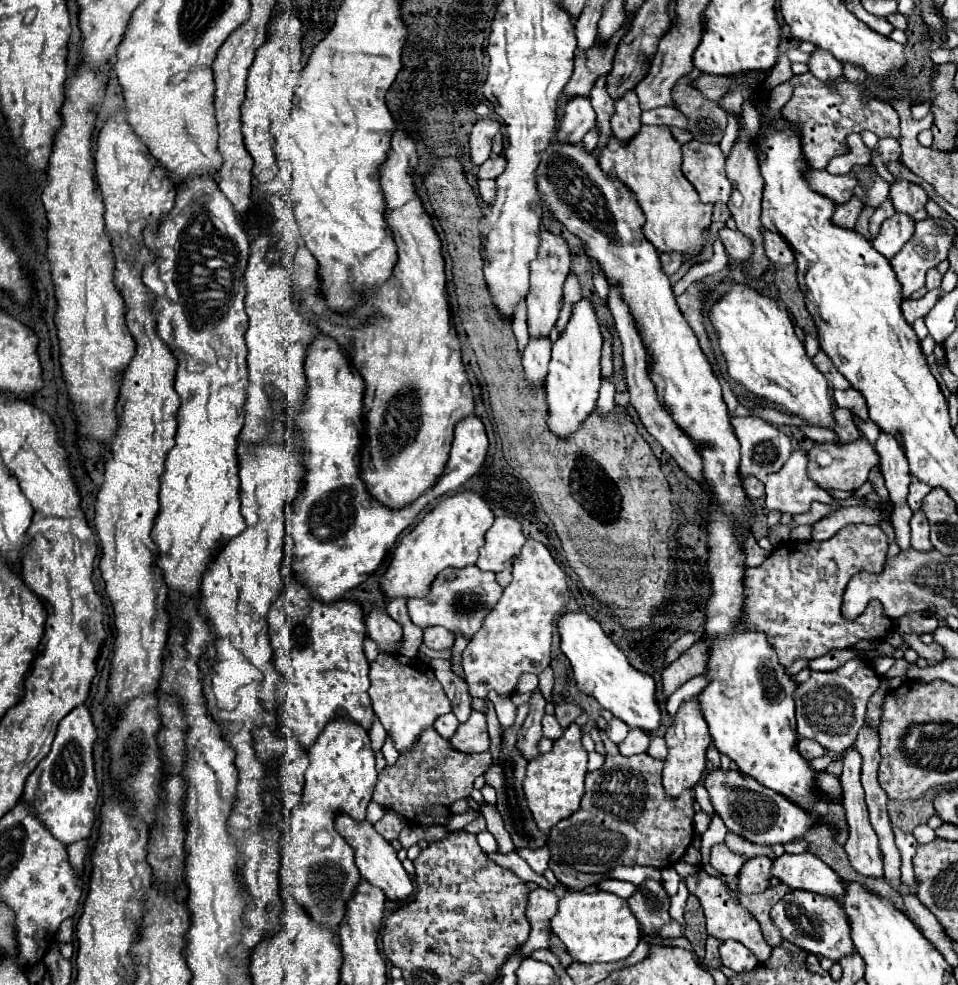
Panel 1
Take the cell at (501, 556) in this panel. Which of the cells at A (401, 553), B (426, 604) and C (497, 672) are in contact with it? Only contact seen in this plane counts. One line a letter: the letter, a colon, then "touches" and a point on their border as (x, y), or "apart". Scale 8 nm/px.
A: touches (484, 540)
B: touches (484, 570)
C: touches (519, 552)

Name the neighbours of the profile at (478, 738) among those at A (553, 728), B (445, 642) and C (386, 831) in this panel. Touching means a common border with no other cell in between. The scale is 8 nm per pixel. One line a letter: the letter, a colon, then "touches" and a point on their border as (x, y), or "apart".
A: apart
B: apart
C: apart

